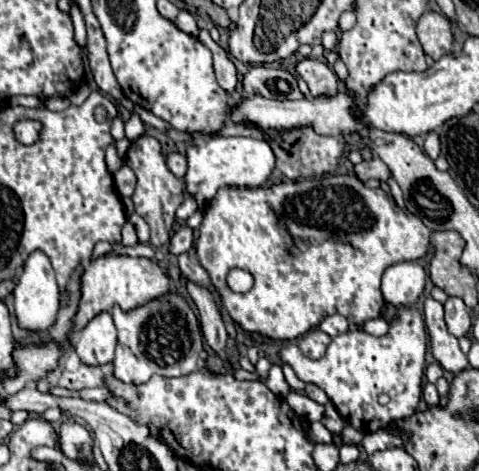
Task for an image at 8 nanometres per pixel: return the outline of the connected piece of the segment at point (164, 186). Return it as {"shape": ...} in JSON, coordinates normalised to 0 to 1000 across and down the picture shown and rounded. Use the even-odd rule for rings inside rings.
{"shape":[[[296,287],[284,299],[276,299],[267,325],[263,325],[263,350],[284,367],[288,389],[284,389],[284,406],[276,414],[284,452],[292,461],[305,465],[305,473],[313,478],[313,520],[338,524],[342,516],[355,512],[355,486],[363,473],[363,452],[367,444],[380,435],[380,427],[388,423],[384,410],[384,389],[359,372],[359,363],[347,350],[347,333],[338,325],[338,312],[330,304],[330,295],[313,291],[313,287]]]}

